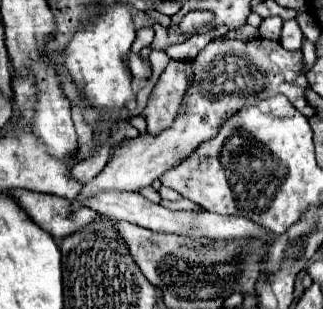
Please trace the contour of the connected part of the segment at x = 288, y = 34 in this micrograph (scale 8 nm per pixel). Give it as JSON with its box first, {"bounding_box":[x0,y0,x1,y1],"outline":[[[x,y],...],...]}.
{"bounding_box":[279,21,303,51],"outline":[[[285,21],[283,23],[283,31],[281,31],[281,39],[279,43],[289,49],[289,51],[297,51],[303,45],[303,33],[299,29],[299,25],[295,21]]]}

